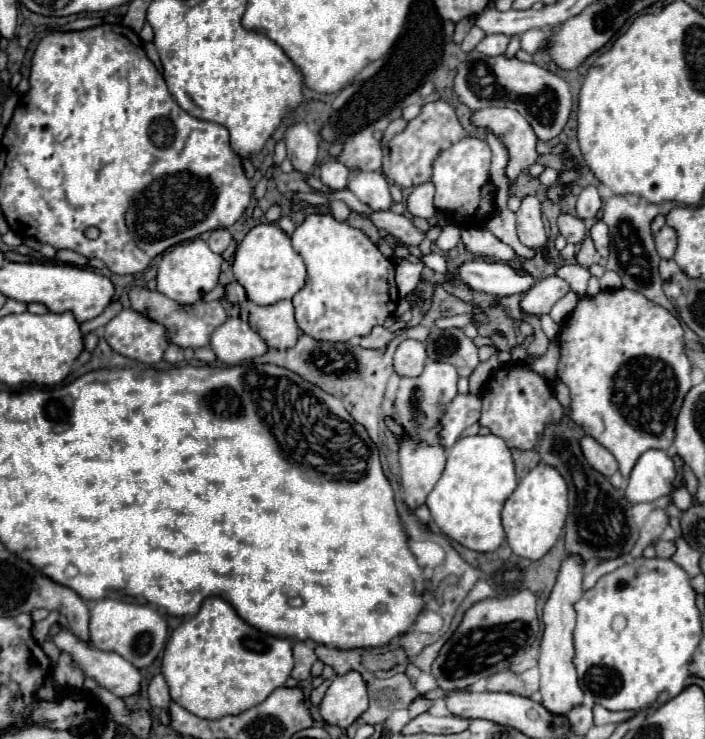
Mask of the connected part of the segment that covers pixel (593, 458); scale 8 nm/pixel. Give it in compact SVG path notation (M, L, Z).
M584 435L584 437L580 439L580 447L582 447L584 459L588 461L588 465L590 465L592 469L596 469L598 473L610 477L610 475L614 475L614 473L618 471L618 463L616 463L614 455L612 455L606 447L602 447L596 439Z

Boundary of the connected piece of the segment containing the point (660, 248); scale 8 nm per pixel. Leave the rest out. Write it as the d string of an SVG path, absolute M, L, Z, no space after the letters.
M664 225L658 233L654 233L654 243L656 243L656 251L662 259L670 259L676 251L676 233Z

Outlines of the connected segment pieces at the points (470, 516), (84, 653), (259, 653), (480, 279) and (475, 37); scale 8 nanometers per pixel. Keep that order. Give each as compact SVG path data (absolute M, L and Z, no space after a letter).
M496 435L462 437L448 451L444 473L430 491L426 505L434 523L452 541L472 551L496 551L504 541L500 511L514 489L514 463L504 441Z
M52 625L50 629L52 641L56 643L56 647L60 651L66 651L72 655L74 663L86 673L86 677L92 677L94 681L98 681L98 685L106 687L108 691L112 691L116 697L130 697L136 695L140 691L140 683L142 683L142 675L136 667L132 667L132 663L128 663L126 659L122 659L116 653L104 653L104 651L96 651L96 647L92 647L92 643L80 643L68 629L60 629L58 625Z
M220 597L204 599L200 611L190 621L174 629L162 657L162 673L168 681L172 701L200 719L220 719L224 715L240 715L250 707L260 705L274 689L286 683L292 667L294 667L292 645L286 637L274 637L248 625L236 615L234 607Z
M476 259L458 267L458 277L474 291L482 291L494 297L526 293L534 285L534 277L522 269L514 269L508 263L490 263Z
M472 25L472 29L468 31L468 35L464 37L464 41L460 43L460 49L464 51L464 53L468 53L468 51L472 51L478 43L480 43L480 39L484 37L486 33L484 31L480 31L476 25Z

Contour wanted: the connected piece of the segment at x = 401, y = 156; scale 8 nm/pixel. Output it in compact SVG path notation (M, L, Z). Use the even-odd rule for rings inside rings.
M430 101L424 103L420 109L420 115L404 127L398 135L392 137L392 141L386 147L384 161L382 161L382 171L384 175L400 185L400 187L416 187L432 177L432 167L436 157L446 151L450 145L458 143L462 139L462 127L456 119L454 109L446 101Z

